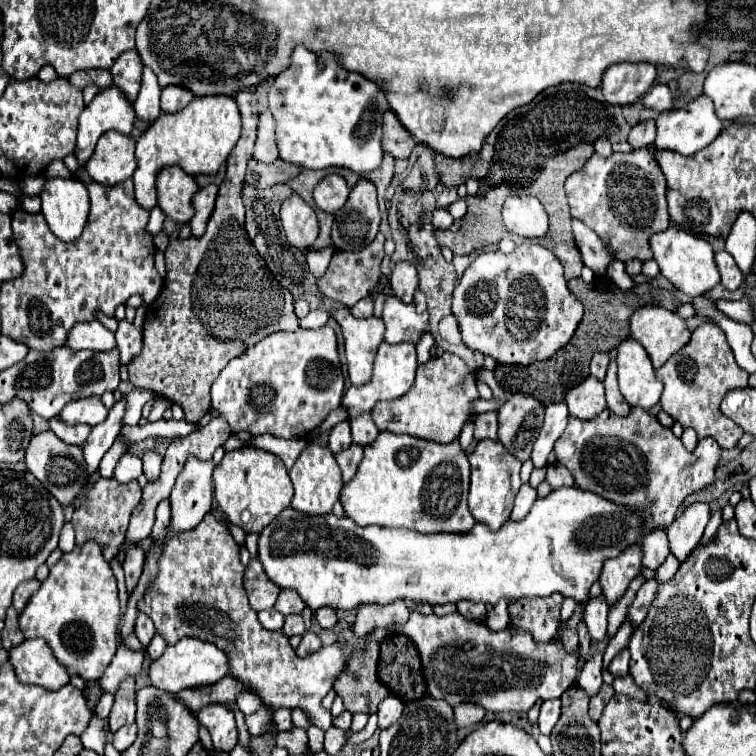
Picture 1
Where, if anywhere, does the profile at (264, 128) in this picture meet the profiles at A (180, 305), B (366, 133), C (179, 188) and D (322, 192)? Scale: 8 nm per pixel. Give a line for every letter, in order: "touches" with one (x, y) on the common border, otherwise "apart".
A: touches (256, 134)
B: touches (275, 132)
C: apart
D: apart

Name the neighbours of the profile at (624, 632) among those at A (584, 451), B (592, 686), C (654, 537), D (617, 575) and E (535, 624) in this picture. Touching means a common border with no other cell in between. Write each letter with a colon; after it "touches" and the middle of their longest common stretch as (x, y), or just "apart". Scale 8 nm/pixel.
A: apart
B: touches (602, 661)
C: apart
D: apart
E: apart

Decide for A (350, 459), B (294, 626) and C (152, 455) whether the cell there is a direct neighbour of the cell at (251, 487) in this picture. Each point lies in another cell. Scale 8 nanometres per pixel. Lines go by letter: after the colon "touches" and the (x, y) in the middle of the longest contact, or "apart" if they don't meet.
A: apart
B: apart
C: apart

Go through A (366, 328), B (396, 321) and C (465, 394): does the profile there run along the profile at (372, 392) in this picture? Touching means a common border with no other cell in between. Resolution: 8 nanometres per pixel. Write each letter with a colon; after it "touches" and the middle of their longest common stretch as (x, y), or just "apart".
A: touches (372, 367)
B: touches (400, 342)
C: touches (399, 396)

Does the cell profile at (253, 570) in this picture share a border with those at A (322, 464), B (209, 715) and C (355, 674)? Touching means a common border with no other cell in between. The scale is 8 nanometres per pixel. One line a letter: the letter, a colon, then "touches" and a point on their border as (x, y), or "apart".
A: apart
B: apart
C: apart

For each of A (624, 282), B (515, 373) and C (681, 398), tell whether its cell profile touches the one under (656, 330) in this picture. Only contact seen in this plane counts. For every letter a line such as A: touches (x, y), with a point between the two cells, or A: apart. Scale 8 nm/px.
A: apart
B: touches (643, 306)
C: touches (676, 351)

